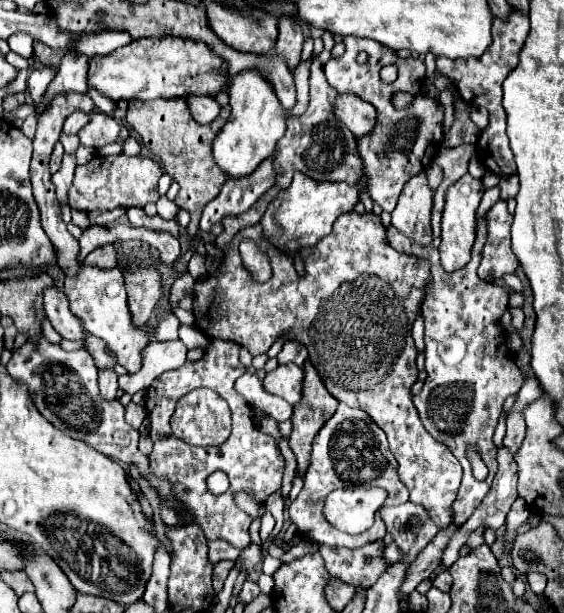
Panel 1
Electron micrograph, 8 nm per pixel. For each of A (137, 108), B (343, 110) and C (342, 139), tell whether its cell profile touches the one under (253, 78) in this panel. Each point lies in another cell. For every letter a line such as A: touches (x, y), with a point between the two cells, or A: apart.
A: touches (213, 143)
B: apart
C: touches (283, 133)

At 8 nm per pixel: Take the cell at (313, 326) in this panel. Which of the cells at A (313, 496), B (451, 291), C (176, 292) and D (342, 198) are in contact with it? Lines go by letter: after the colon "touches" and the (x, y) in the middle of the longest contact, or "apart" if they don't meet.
A: touches (387, 442)
B: touches (447, 448)
C: touches (192, 288)
D: touches (326, 234)

